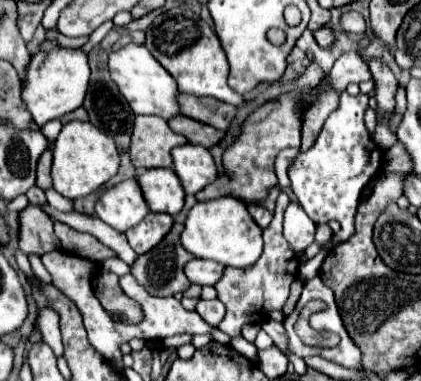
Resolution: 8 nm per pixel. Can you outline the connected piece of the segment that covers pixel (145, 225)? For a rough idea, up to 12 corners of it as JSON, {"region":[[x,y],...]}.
{"region":[[148,212],[126,234],[142,256],[172,228],[170,214]]}

